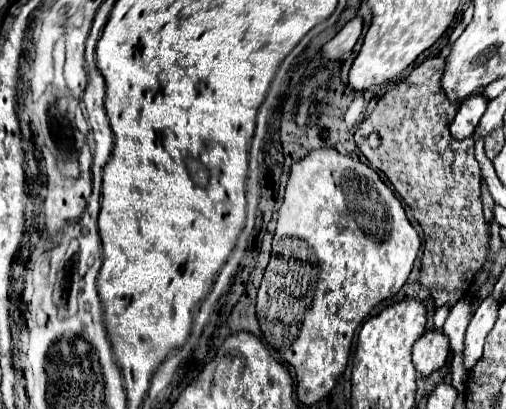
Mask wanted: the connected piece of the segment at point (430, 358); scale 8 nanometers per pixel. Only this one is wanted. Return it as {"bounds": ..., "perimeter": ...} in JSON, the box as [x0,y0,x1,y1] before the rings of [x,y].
{"bounds":[412,330,450,378],"perimeter":[[[426,330],[412,348],[412,362],[418,374],[428,378],[446,364],[450,340],[442,330]]]}

